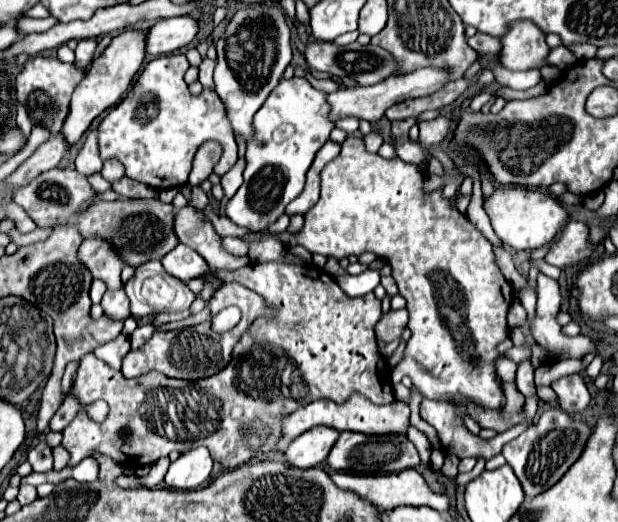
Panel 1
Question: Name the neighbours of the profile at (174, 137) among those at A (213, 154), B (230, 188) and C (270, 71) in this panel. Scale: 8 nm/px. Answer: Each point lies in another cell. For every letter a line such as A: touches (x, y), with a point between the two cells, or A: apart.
A: touches (197, 150)
B: touches (230, 167)
C: touches (225, 111)

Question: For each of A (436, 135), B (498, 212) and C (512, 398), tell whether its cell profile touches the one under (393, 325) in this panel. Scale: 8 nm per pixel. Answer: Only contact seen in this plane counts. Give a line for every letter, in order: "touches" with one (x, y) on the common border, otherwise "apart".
A: apart
B: apart
C: apart

